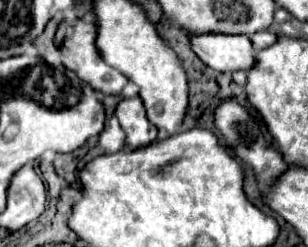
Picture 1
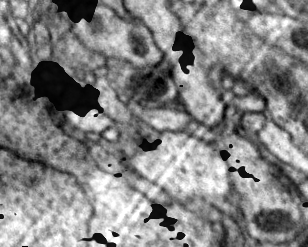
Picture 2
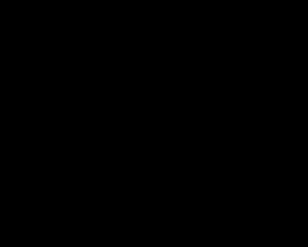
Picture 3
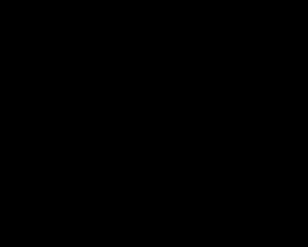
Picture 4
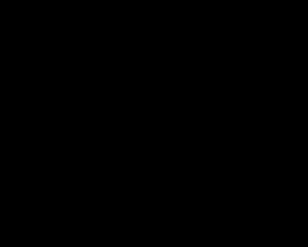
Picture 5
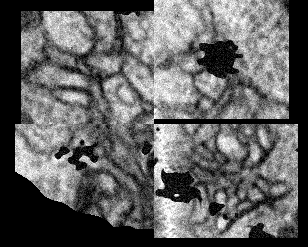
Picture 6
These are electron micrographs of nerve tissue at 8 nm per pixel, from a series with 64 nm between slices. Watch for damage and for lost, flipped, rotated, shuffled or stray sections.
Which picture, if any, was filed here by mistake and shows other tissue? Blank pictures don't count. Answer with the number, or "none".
1

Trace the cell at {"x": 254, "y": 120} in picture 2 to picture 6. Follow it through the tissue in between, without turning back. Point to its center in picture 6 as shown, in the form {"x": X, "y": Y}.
{"x": 68, "y": 61}

